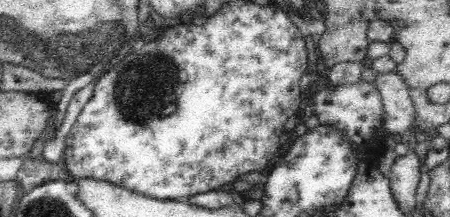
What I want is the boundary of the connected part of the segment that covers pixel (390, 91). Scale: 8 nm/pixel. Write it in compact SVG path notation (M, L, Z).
M395 72L376 75L376 89L382 97L382 111L384 111L384 130L388 134L403 134L414 127L416 118L414 104L404 78Z

